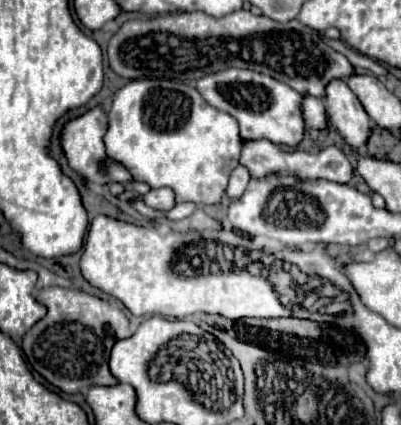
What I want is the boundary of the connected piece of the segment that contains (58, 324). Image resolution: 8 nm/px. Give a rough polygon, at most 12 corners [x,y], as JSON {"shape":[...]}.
{"shape":[[41,289],[47,315],[21,343],[65,393],[115,385],[109,353],[131,335],[99,297]]}

